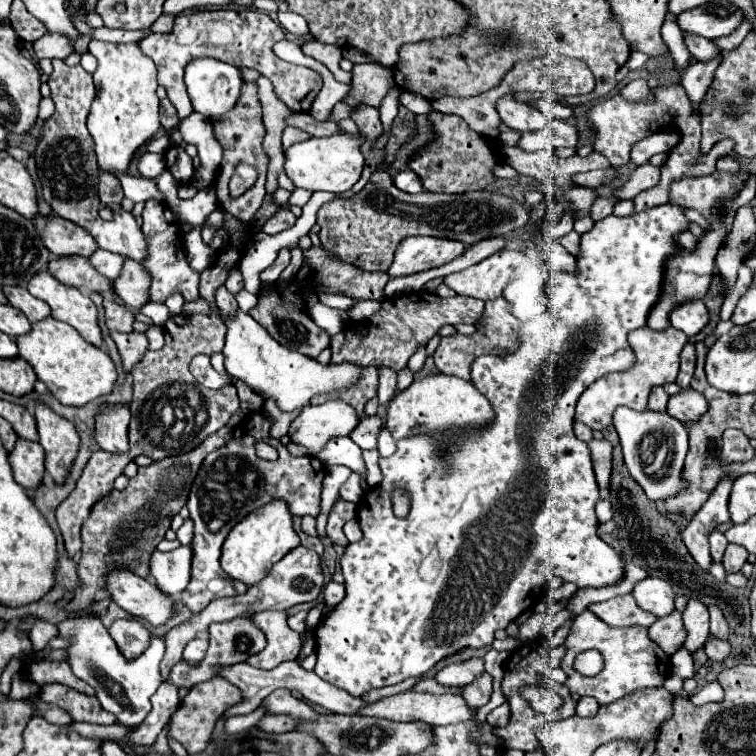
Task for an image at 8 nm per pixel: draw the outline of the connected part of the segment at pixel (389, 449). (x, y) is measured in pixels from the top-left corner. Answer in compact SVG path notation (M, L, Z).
M383 427L379 433L379 455L389 457L389 455L393 455L393 451L395 451L395 439L387 431L387 427Z

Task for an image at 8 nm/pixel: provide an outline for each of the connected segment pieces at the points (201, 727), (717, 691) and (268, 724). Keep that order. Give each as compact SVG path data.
M213 677L207 683L199 683L189 691L183 705L173 713L171 727L167 729L167 733L173 735L187 749L189 755L201 753L211 741L211 733L213 733L217 719L225 713L225 709L237 705L239 701L241 701L241 691L237 691L237 687L223 677Z
M707 683L703 689L699 689L695 695L691 695L689 699L695 703L695 705L707 705L707 703L713 703L713 701L719 701L723 697L723 689L719 683Z
M265 715L257 723L257 729L267 731L267 733L289 733L297 729L297 719L289 715Z

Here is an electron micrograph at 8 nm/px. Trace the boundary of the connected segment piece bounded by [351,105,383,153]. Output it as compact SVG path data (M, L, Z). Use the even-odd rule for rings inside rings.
M361 105L357 111L351 113L351 119L357 123L359 131L365 133L367 143L363 145L363 153L367 151L365 147L369 145L369 141L377 141L383 135L383 123L379 119L379 111L375 107L369 105Z

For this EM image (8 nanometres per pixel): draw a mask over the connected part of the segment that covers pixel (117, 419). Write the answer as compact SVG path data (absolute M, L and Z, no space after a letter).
M127 405L109 407L97 415L95 439L103 451L109 451L109 453L129 451L127 441L121 435L129 431L129 419L131 419L131 413Z

